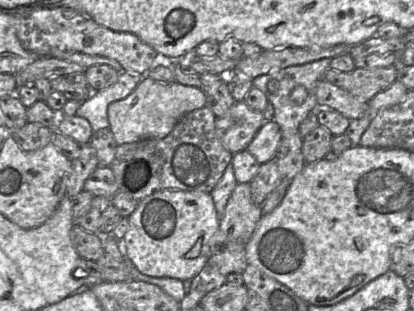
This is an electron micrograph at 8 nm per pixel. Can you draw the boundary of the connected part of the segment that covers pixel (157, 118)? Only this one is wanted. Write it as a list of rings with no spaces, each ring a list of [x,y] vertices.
[[[143,76],[128,97],[109,105],[109,128],[118,145],[145,139],[163,139],[184,115],[205,106],[206,95],[200,88],[178,82],[158,82]]]

